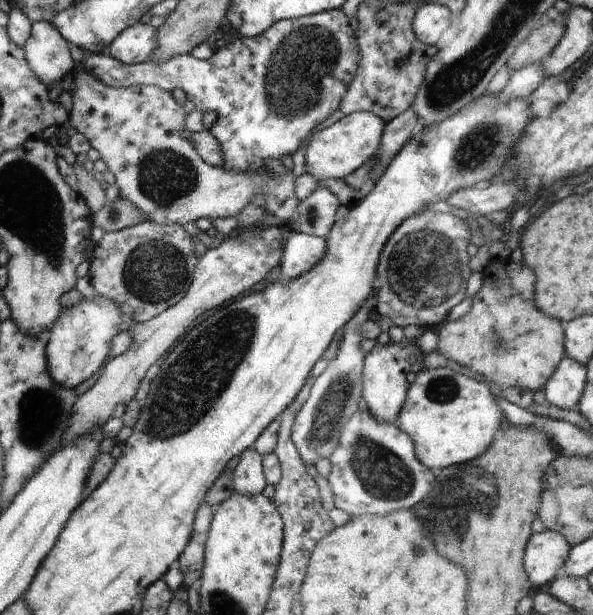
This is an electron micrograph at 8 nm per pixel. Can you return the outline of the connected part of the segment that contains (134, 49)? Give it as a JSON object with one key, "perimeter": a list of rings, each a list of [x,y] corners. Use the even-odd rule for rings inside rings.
{"perimeter":[[[138,22],[124,29],[107,51],[125,64],[139,64],[152,56],[157,47],[157,37],[157,29],[150,23]]]}

